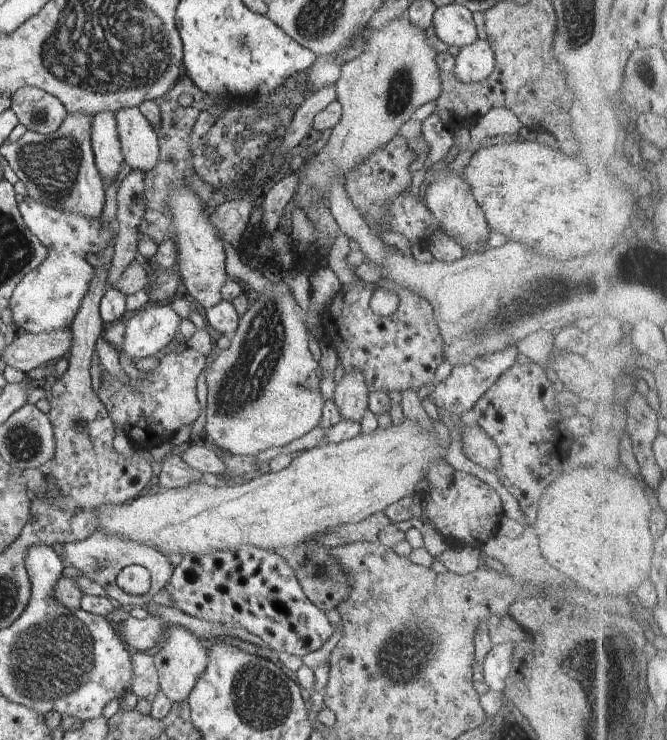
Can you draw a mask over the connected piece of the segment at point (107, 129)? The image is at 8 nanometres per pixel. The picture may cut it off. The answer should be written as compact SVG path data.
M102 111L93 115L91 145L96 168L104 186L108 187L118 177L118 173L123 168L122 163L125 162L112 111Z

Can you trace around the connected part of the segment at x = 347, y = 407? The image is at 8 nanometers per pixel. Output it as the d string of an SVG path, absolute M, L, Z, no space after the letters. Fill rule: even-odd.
M360 371L345 373L337 383L333 400L344 421L362 422L369 409L369 390L366 379Z

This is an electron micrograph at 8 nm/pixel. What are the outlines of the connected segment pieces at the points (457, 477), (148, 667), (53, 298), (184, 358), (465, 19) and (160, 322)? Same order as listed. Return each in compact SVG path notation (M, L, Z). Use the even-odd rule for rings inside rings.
M455 471L452 482L445 488L430 488L424 504L425 515L446 540L458 540L468 546L482 545L498 529L504 511L500 497L492 487L465 471Z
M133 650L131 655L133 666L133 681L130 691L138 698L144 698L152 703L161 691L159 676L153 656L144 654L143 651Z
M28 196L17 205L27 228L48 250L46 258L18 282L11 294L13 322L19 331L26 333L42 335L70 330L95 275L95 268L86 261L86 256L88 252L104 251L115 236L115 227L107 226L98 217L67 216Z
M187 346L184 350L175 350L165 354L155 364L154 368L150 370L143 369L143 373L147 376L143 381L130 379L129 385L123 385L122 382L106 372L105 368L100 364L102 376L101 385L97 390L98 396L113 420L116 433L124 432L137 449L150 449L162 443L171 442L174 434L184 426L192 425L200 416L204 405L196 397L196 380L207 366L206 357Z
M460 4L438 7L432 22L438 38L448 47L457 46L460 49L474 44L478 38L473 13Z
M150 303L148 306L138 310L136 315L127 321L121 351L126 351L130 358L134 360L145 360L151 358L155 353L164 348L169 342L174 340L180 328L181 317L169 306L169 304L158 305Z

